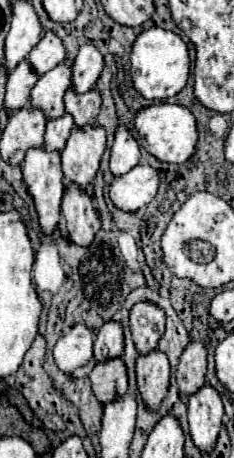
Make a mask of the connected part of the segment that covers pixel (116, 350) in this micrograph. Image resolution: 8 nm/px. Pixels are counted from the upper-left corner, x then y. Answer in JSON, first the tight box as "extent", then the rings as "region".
{"extent":[94,320,124,362],"region":[[[108,320],[100,330],[96,332],[96,342],[94,342],[94,360],[102,362],[112,356],[120,356],[124,352],[124,332],[122,324]]]}

